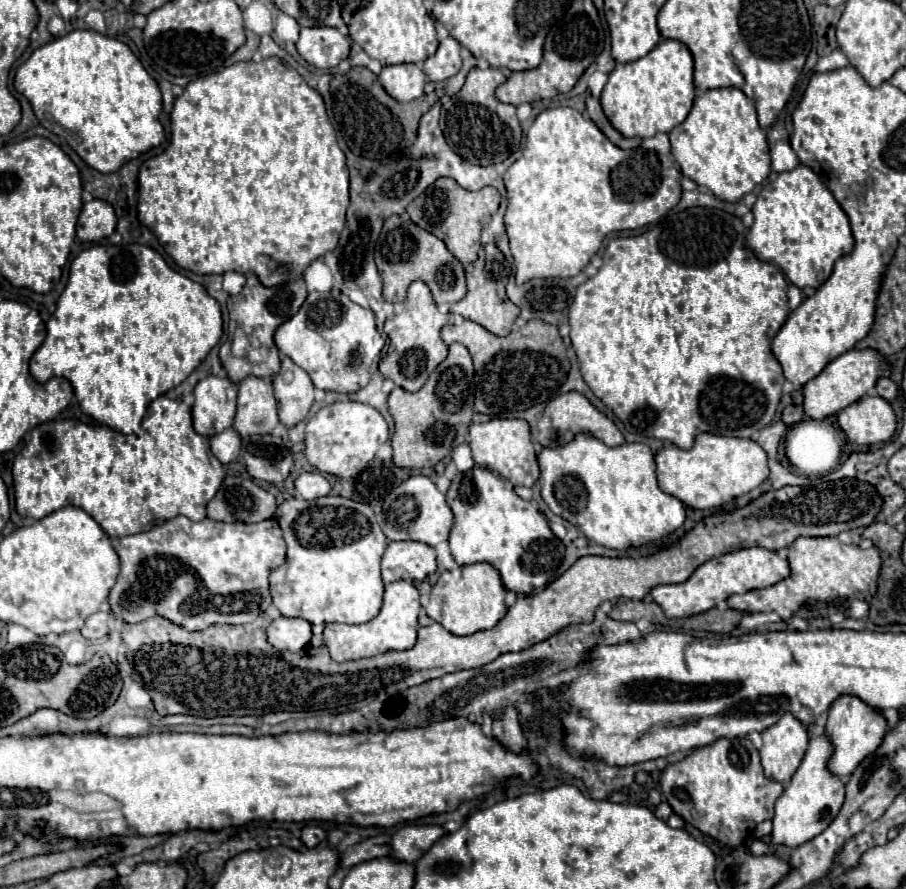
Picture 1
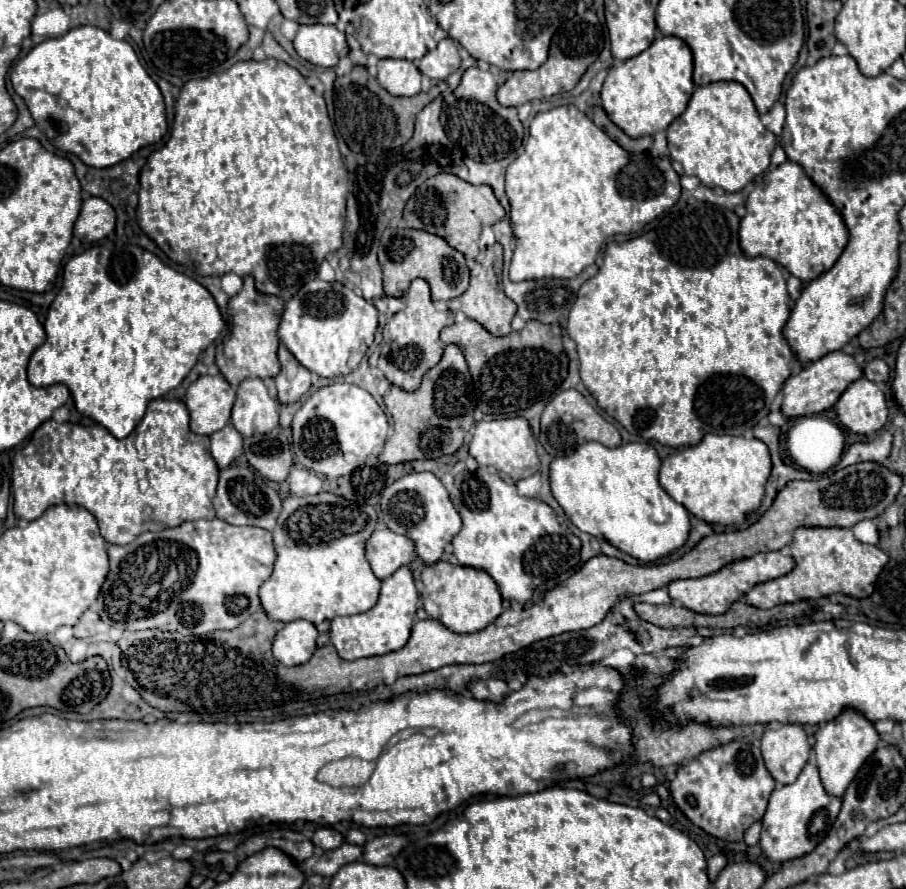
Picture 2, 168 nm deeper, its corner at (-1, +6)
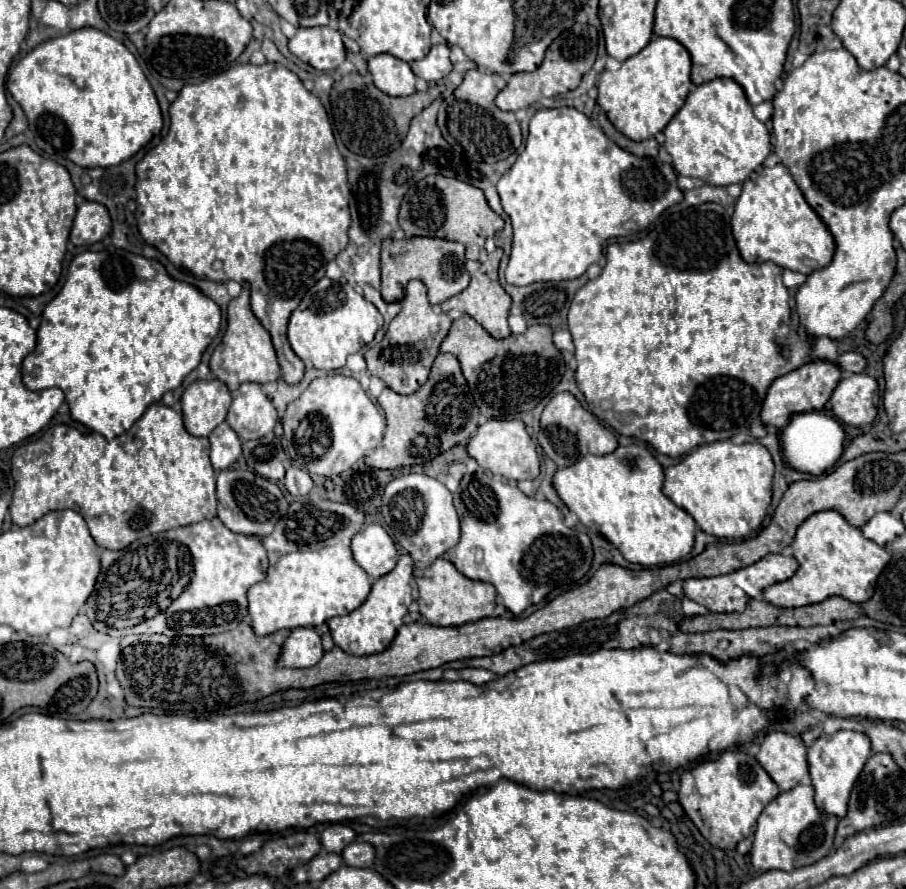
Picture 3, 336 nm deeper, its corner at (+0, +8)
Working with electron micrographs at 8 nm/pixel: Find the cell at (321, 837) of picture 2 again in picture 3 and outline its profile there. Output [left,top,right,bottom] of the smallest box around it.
[320,824,356,854]

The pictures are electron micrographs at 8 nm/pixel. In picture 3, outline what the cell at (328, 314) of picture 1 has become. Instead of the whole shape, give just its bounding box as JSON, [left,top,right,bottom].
[288,278,382,370]

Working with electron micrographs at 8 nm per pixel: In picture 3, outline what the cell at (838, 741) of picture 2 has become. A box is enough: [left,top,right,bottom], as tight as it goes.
[808,730,872,818]

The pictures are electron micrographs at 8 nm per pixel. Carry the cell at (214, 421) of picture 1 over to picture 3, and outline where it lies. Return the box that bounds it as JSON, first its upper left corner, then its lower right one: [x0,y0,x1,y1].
[182,380,230,436]

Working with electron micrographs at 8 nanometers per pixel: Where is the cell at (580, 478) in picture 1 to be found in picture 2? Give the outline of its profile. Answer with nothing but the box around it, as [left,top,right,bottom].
[549,442,691,562]

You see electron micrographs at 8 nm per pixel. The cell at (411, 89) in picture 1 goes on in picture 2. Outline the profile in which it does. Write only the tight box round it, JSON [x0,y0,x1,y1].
[377,58,421,96]

